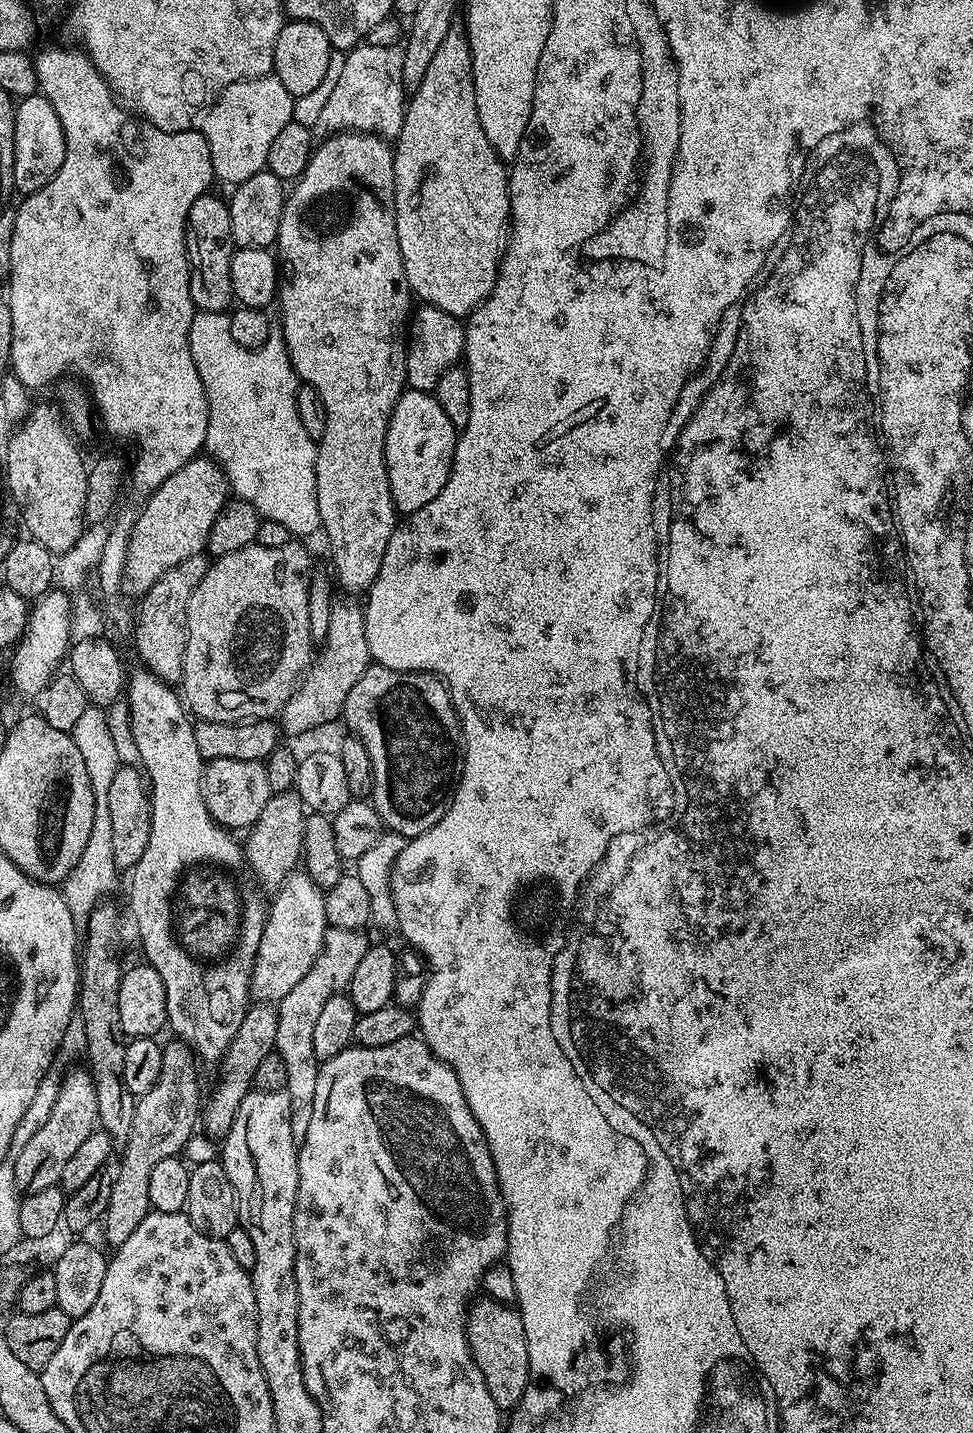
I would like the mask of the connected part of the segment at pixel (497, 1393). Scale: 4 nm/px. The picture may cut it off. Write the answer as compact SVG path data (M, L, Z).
M476 1298L467 1309L466 1319L468 1325L464 1337L468 1339L470 1354L486 1382L486 1390L490 1390L490 1398L494 1398L494 1406L502 1410L515 1409L520 1399L524 1397L528 1385L528 1339L519 1311L513 1305L499 1304L497 1300Z

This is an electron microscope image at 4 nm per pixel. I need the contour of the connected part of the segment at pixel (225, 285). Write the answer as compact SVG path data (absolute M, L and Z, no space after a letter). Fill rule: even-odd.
M202 195L196 199L194 206L190 206L188 225L184 231L190 268L190 298L193 309L202 312L228 312L234 304L230 282L230 262L234 251L230 210L223 199L220 201L212 195Z

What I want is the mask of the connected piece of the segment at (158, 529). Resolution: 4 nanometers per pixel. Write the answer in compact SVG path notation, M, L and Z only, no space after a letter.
M201 454L186 462L182 470L170 474L162 486L158 486L152 495L143 501L144 509L130 524L128 534L128 557L124 567L127 591L142 594L166 574L178 562L186 558L201 555L208 547L218 514L230 500L228 479L215 460Z

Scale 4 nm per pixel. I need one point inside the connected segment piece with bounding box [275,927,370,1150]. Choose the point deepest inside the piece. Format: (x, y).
(298, 1013)

